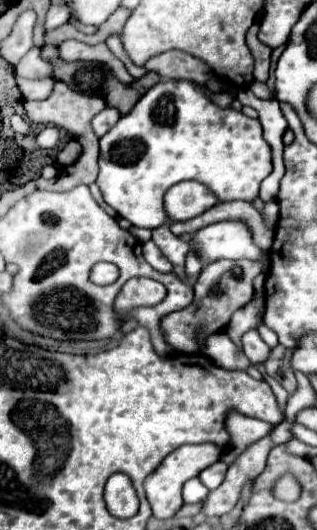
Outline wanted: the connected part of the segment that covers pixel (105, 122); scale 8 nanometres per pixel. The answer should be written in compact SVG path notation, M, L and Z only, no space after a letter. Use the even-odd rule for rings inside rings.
M106 107L104 111L100 111L100 113L92 119L92 129L94 129L94 133L96 133L98 137L106 135L106 133L110 131L110 127L114 127L114 125L118 123L120 117L122 117L122 115L120 115L118 109Z

